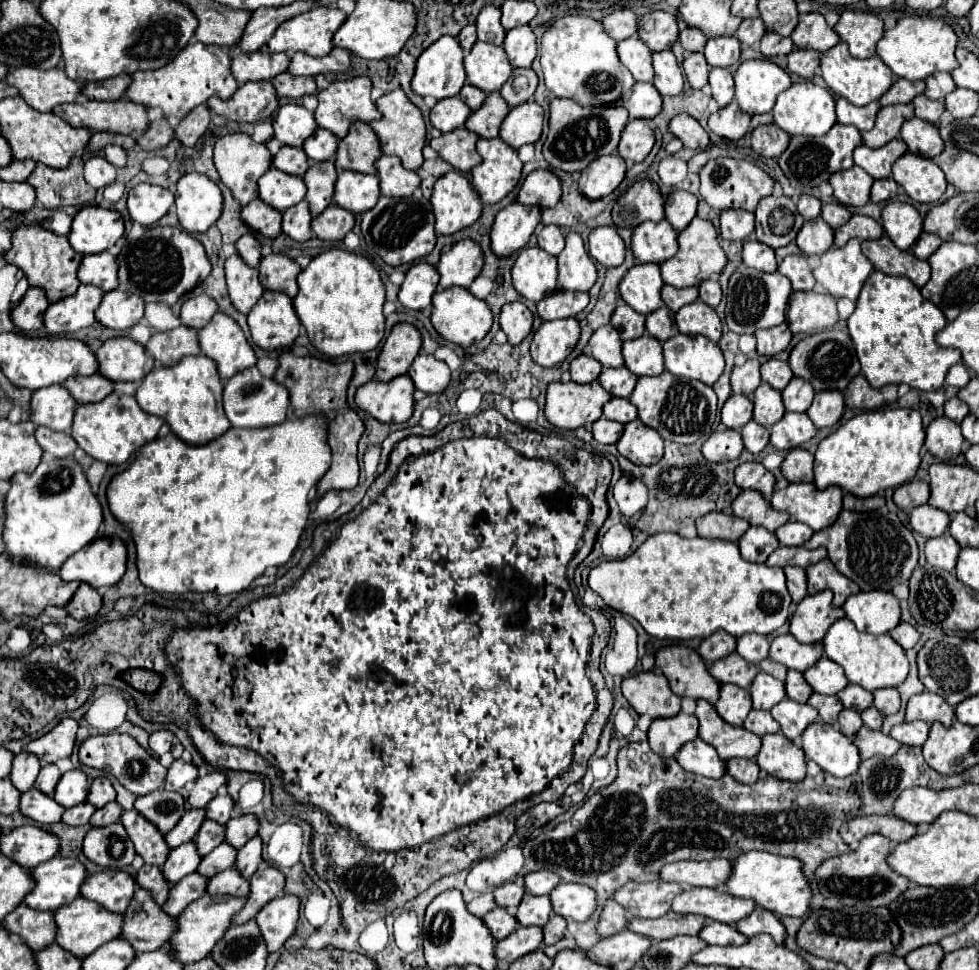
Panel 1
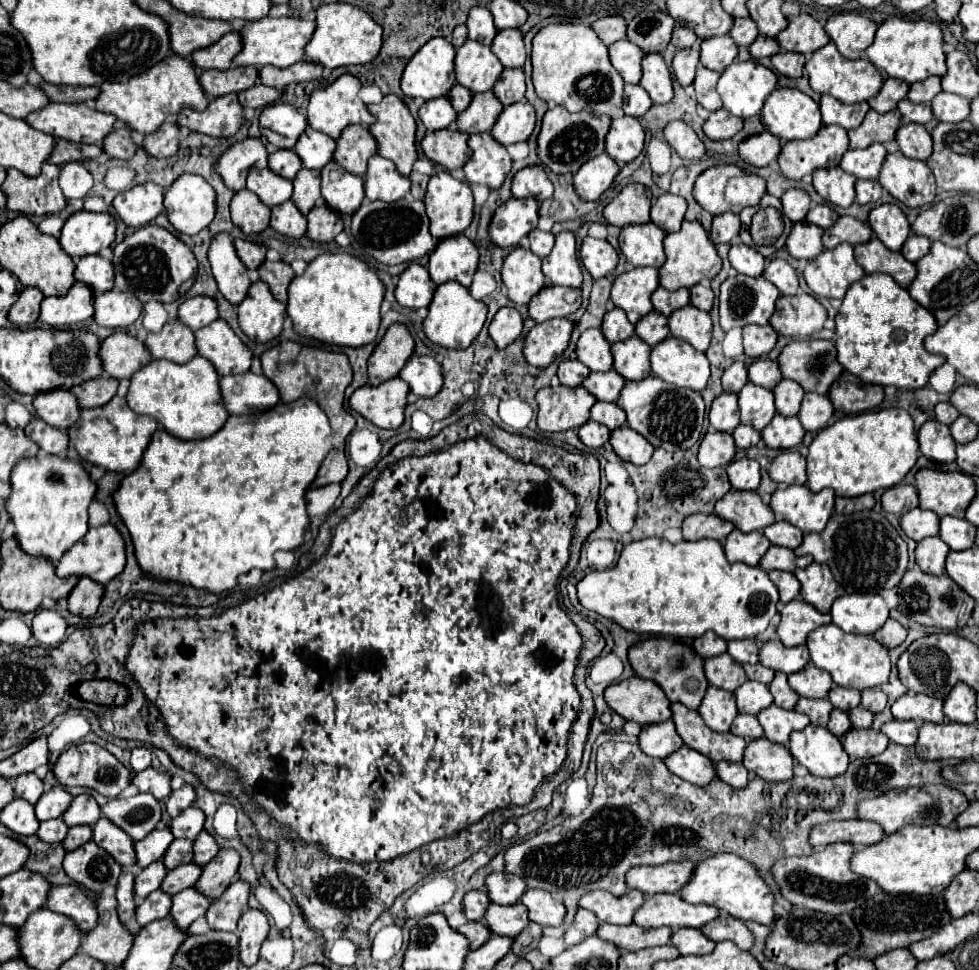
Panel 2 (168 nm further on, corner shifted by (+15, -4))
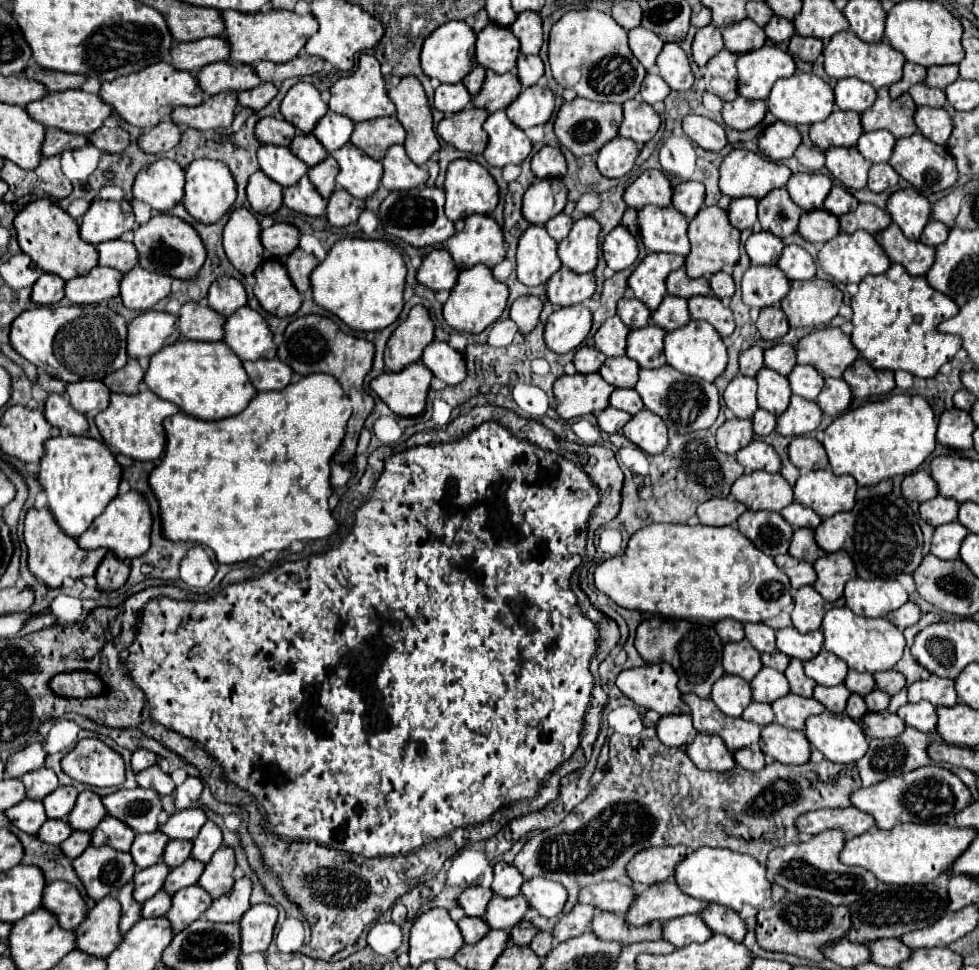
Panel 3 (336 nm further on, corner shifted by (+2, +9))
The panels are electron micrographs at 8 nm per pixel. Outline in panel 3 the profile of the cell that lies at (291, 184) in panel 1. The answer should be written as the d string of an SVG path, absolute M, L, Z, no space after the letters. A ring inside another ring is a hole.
M261 146L257 156L259 156L261 170L283 188L295 186L297 180L301 180L309 170L305 162L301 162L297 156L289 152L289 148Z

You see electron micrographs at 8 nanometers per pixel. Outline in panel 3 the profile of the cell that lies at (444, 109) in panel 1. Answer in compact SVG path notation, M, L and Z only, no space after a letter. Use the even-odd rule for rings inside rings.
M457 82L457 84L441 84L435 90L435 108L439 112L443 112L443 114L461 112L463 108L467 108L469 102L471 102L471 96L465 90L463 82Z

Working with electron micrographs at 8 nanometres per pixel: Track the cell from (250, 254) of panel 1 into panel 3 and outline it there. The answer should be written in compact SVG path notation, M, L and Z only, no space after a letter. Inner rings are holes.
M279 222L273 224L271 228L261 230L261 242L269 258L285 260L293 252L293 248L297 248L297 240L299 240L299 230L293 224Z

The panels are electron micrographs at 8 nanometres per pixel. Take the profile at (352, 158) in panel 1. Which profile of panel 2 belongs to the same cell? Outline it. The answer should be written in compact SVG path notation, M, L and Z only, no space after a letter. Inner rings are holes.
M350 125L344 129L340 139L336 141L334 161L340 163L346 171L364 177L368 157L376 155L378 145L372 133L362 125Z

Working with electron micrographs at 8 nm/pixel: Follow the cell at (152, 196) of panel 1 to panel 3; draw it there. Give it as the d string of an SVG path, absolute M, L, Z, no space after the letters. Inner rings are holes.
M161 158L137 174L133 184L133 198L147 202L159 212L167 212L183 200L183 186L183 168L173 160Z

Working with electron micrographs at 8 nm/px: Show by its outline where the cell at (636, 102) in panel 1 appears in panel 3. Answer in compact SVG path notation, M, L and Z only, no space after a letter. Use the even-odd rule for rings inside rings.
M647 74L645 82L641 84L639 98L647 104L655 104L659 100L665 100L669 92L671 92L671 88L665 84L665 80L659 74Z

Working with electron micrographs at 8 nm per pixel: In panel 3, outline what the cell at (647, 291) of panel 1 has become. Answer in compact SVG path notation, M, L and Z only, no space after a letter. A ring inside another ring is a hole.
M647 254L629 276L629 288L637 300L655 310L667 294L665 278L683 264L685 256L679 254Z

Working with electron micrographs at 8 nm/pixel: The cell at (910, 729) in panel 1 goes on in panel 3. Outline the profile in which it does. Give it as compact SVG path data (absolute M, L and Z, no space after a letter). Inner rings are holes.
M921 700L919 704L905 704L897 710L897 714L903 722L907 722L907 726L913 726L923 732L933 732L937 726L935 706L927 700Z

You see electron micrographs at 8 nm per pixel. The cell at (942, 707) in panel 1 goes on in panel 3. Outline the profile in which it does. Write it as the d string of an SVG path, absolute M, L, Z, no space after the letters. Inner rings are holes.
M929 676L929 680L917 680L907 690L909 702L917 704L921 700L929 700L933 706L955 706L957 694L953 688L953 680Z

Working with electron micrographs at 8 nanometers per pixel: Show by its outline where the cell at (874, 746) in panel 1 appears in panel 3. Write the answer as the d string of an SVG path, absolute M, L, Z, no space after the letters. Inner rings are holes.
M867 712L861 718L861 726L865 736L871 738L895 738L903 732L905 722L891 712Z

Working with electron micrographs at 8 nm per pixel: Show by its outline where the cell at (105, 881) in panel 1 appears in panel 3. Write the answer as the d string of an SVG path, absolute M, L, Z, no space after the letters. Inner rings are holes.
M55 880L45 886L43 908L55 912L59 924L67 930L75 930L87 914L87 902L83 900L83 896L73 884L63 880Z

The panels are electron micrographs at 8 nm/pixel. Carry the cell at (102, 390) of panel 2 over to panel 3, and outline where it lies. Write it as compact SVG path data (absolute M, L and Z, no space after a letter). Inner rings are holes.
M129 358L129 362L103 378L105 386L109 386L111 392L121 392L121 394L137 394L139 392L139 382L143 380L143 370L137 360Z

